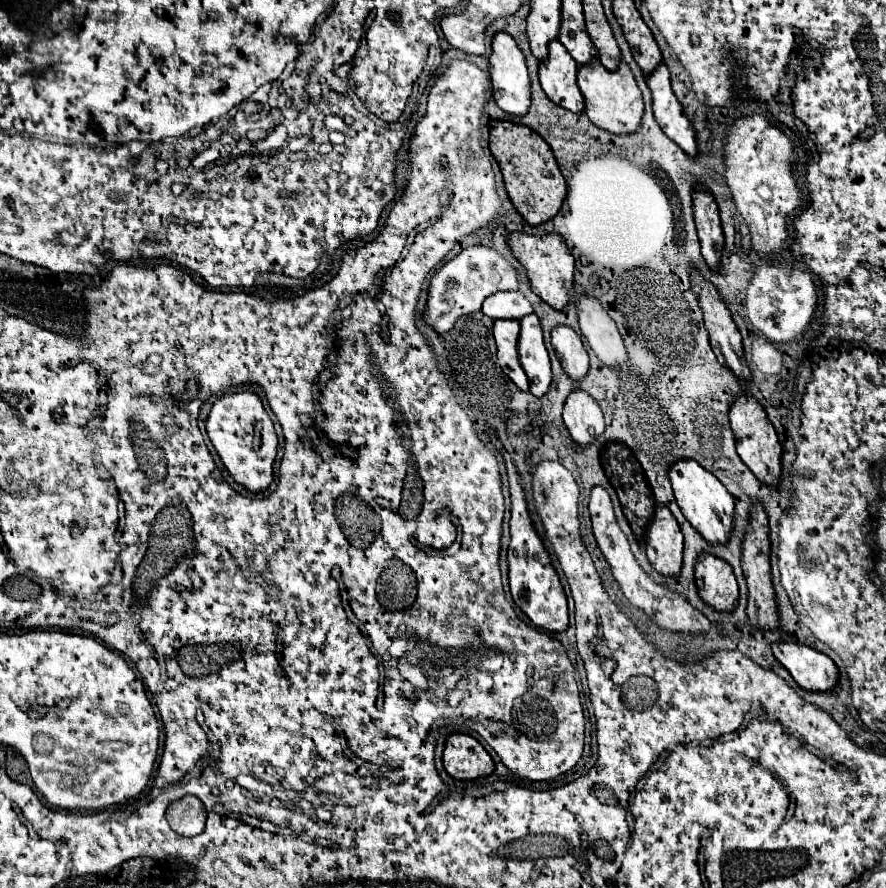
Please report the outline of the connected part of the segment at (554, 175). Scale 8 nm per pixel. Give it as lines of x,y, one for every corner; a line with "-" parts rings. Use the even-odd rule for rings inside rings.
491,120
489,150
501,168
505,190
513,206
531,226
537,226
559,212
567,194
567,186
549,144
537,132
527,126
513,124
509,120

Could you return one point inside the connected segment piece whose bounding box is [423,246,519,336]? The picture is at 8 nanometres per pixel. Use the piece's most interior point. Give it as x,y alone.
459,287

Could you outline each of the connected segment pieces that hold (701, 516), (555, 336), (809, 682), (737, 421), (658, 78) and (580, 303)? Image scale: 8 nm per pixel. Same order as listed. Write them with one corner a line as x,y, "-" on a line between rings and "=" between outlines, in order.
677,460
669,466
669,480
675,492
675,500
683,512
683,516
691,522
691,526
711,544
725,544
729,540
733,528
733,498
727,488
705,468
701,468
695,460
=
563,324
555,326
551,332
551,344
553,344
565,372
573,380
579,380
587,374
589,356
587,356
587,350
583,348
579,334
571,326
563,326
=
773,642
771,650
801,688
827,692
837,684
837,666
819,650
799,642
=
741,394
737,396
737,400
731,402
729,408
729,422
737,440
737,452
741,456
741,460
749,466
749,470
765,484
775,486
779,482
779,474
781,474
781,444
777,438
777,432
773,428
773,424
767,418
767,412
763,410
763,406
751,396
751,394
=
661,62
655,68
655,72
645,76
645,82
651,90
653,114
655,114
657,124
661,126
661,130
673,142
677,142
689,156
695,156
697,154
695,132
693,132
693,126
691,126
689,118
685,116
679,100
675,98
675,94
671,90
671,80
669,80
667,66
=
581,294
575,304
577,304
581,332
587,338
589,346
595,350
595,354
607,366
615,366
615,364
621,364
623,360
627,360
623,338
613,322
613,318
601,306
601,302
595,296

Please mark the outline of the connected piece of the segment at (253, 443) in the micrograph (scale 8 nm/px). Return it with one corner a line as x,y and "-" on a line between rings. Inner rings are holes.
235,392
221,396
205,422
209,440
223,460
231,478
251,492
263,492
273,482
273,462
277,456
277,434
261,400
253,392

